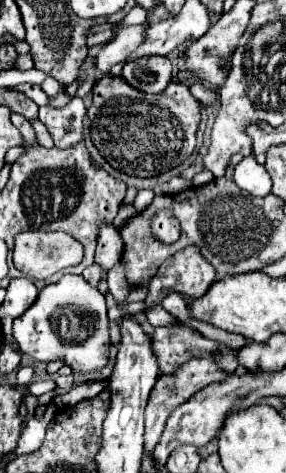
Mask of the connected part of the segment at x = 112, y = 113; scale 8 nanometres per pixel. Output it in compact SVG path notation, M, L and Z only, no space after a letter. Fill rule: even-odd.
M108 76L94 80L92 86L92 104L88 108L88 132L92 144L106 158L106 162L128 174L128 176L158 176L180 166L196 148L196 128L200 122L200 102L190 94L188 86L182 82L170 82L168 88L160 94L146 94L134 86L130 86L122 76Z

